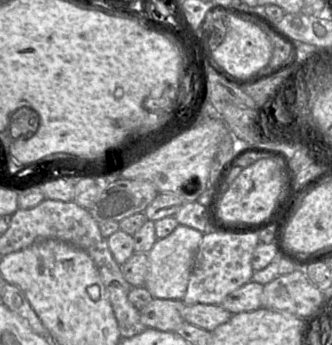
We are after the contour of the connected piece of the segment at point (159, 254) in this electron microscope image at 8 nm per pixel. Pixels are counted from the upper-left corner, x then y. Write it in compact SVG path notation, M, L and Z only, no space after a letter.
M179 224L170 235L156 240L156 243L148 252L149 269L144 283L144 287L153 298L183 299L191 274L193 258L203 235L196 229Z

